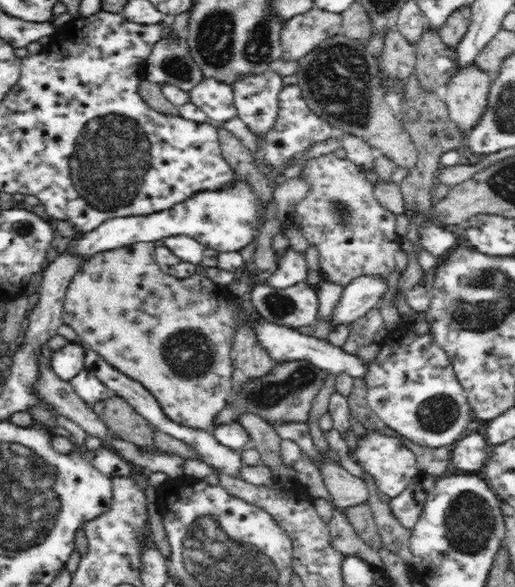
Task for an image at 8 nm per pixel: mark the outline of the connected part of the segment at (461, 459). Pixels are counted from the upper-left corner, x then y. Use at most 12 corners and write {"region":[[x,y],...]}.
{"region":[[466,432],[452,444],[451,464],[476,472],[488,458],[480,432]]}

